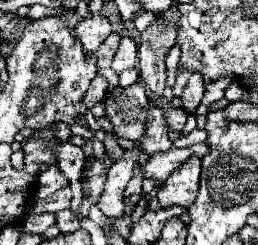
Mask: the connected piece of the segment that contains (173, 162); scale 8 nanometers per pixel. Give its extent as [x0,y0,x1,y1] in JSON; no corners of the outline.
[142,142,210,182]

